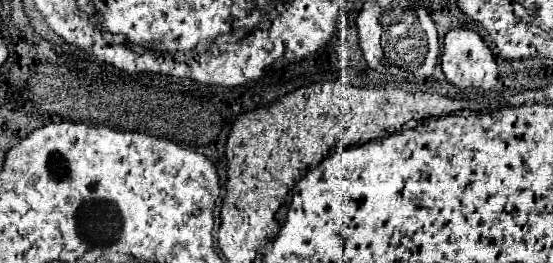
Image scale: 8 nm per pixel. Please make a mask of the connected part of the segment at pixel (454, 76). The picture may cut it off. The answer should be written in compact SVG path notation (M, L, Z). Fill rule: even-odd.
M454 28L444 38L444 54L442 54L442 70L450 84L456 88L480 88L492 90L498 84L498 66L492 50L480 38L478 32L470 28Z

